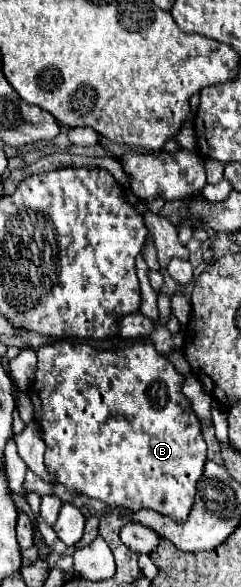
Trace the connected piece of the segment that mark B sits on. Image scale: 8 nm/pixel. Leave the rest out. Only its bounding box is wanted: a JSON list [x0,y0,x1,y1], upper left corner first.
[29,342,207,522]

